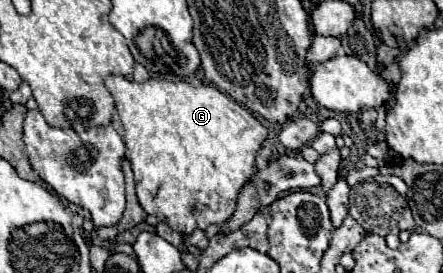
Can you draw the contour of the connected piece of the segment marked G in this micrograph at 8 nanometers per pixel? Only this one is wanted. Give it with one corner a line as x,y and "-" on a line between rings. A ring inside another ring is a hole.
110,75
106,79
106,87
108,87
108,91
112,93
112,97
116,101
116,111
120,115
122,125
124,125
124,131
126,131
124,133
124,143
128,147
126,149
126,157
132,163
132,171
136,183
135,191
142,209
146,213
150,213
150,215
156,215
160,221
168,223
174,231
178,231
182,235
190,235
196,229
205,231
206,227
210,227
210,225
220,225
220,223
228,221
230,215
236,209
236,201
238,201
240,189
252,179
252,175
256,171
254,161
256,161
258,149
262,147
262,143
268,137
268,129
250,111
246,111
244,107
240,107
234,99
230,99
228,95
224,95
222,91
218,91
212,85
192,85
188,81
168,81
168,79
148,79
144,83
134,83
134,81
128,81
126,77
114,77
114,75

